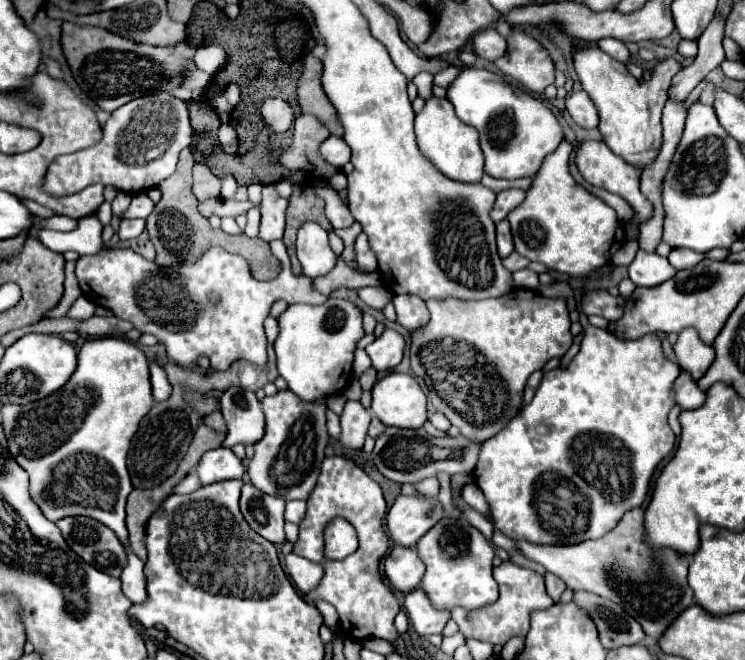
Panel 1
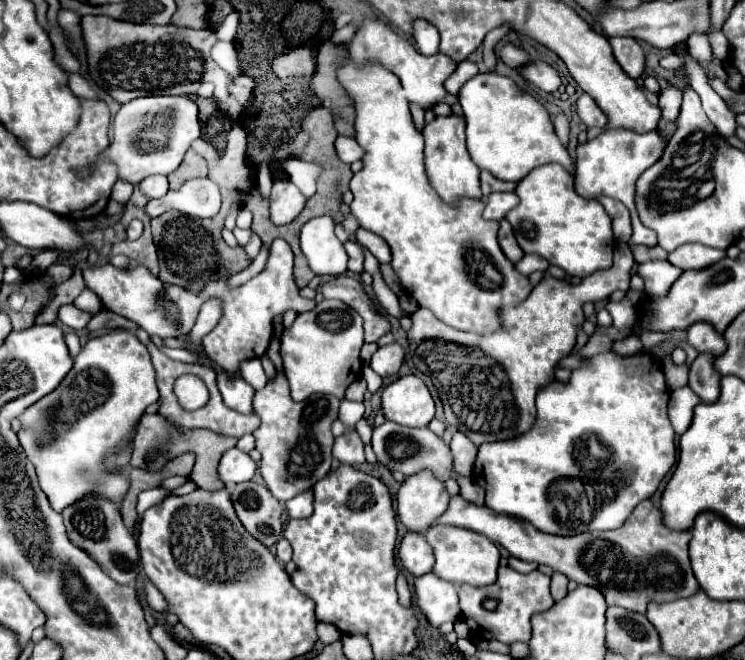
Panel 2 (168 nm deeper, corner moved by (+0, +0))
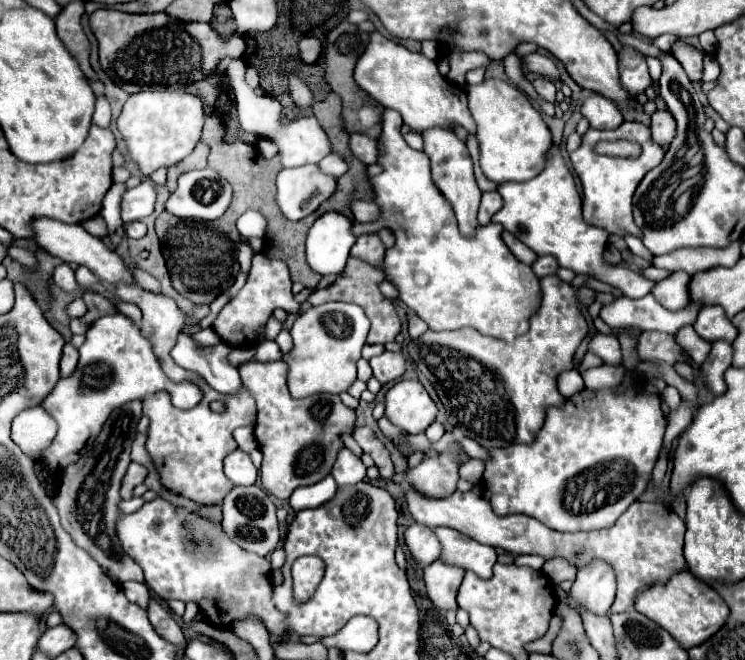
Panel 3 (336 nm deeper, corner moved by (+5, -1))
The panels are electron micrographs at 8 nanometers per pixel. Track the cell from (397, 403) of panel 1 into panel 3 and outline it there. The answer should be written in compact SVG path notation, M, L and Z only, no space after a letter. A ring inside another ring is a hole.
M399 381L385 397L385 415L405 433L423 433L437 417L437 405L419 381Z

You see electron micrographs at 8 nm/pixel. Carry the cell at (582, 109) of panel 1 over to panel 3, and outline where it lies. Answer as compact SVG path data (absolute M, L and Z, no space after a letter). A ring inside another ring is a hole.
M597 93L591 95L583 103L581 113L583 113L583 117L589 119L591 127L595 127L595 129L615 129L617 125L623 123L623 115L621 115L619 107L611 99L597 95Z

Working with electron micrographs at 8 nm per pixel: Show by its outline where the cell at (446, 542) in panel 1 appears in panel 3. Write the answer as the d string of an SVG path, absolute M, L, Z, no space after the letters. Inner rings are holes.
M437 527L435 533L443 545L441 559L445 563L475 571L481 579L489 579L491 569L497 561L497 553L493 547L481 545L475 539L469 539L467 535L461 535L459 531L449 527Z

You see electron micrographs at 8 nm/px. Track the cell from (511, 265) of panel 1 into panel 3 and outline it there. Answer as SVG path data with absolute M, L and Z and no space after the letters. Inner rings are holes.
M545 255L545 257L539 257L531 267L533 267L537 277L547 277L547 275L555 275L557 273L559 263L551 255Z

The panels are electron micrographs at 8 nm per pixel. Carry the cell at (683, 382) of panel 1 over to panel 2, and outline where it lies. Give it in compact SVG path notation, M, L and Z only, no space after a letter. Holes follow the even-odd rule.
M700 354L690 366L688 386L700 398L700 402L714 402L714 398L720 394L720 376L714 372L712 362L714 360L710 356Z

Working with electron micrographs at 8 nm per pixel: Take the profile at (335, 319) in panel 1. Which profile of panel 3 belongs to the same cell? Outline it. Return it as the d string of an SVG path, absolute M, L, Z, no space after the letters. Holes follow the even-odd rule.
M323 303L301 313L293 323L293 351L283 355L289 365L289 391L295 399L317 393L343 393L357 379L357 361L369 333L369 319L355 303Z

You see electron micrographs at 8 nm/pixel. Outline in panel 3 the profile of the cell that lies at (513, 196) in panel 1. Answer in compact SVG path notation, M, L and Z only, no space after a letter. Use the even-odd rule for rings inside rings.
M491 191L491 193L483 193L483 199L481 199L481 209L479 209L479 223L481 225L489 225L491 217L503 207L503 199L497 191Z

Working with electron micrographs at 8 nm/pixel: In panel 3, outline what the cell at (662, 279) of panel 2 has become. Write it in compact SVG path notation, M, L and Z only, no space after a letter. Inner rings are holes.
M675 271L669 279L663 279L653 289L655 299L669 311L679 311L691 303L689 295L691 277L685 271Z

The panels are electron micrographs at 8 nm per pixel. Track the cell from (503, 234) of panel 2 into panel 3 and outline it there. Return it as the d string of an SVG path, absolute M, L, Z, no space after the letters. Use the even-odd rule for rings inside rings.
M503 231L503 241L505 241L505 245L513 251L513 255L515 255L519 261L531 265L533 259L537 259L537 253L529 251L529 247L525 247L525 243L521 243L521 241L519 241L515 235L511 235L509 231Z

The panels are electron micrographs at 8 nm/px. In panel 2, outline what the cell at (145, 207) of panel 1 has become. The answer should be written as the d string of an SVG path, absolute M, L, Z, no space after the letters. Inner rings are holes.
M208 178L188 180L180 190L170 190L162 198L150 200L144 210L150 218L156 218L168 210L180 210L198 218L214 218L220 210L220 190Z

